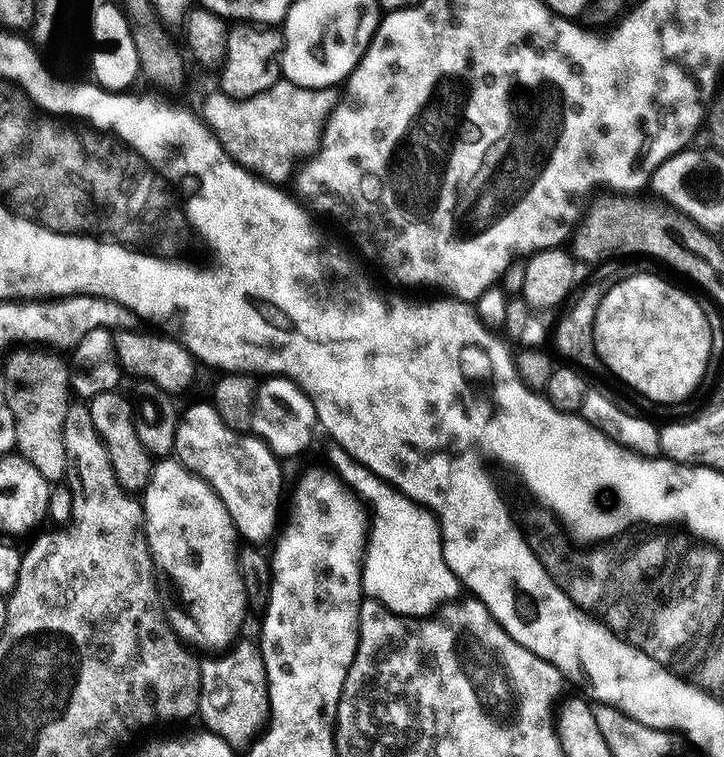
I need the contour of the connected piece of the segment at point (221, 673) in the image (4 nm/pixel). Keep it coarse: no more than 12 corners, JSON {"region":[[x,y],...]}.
{"region":[[259,645],[199,661],[197,713],[224,741],[268,717]]}

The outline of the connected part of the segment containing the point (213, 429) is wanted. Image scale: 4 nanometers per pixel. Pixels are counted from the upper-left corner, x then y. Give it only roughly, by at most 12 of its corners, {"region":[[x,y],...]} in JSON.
{"region":[[204,399],[174,454],[219,495],[241,539],[277,533],[279,457]]}

